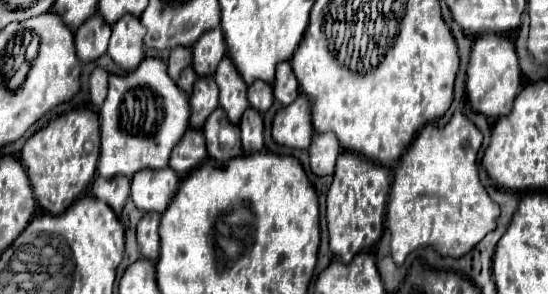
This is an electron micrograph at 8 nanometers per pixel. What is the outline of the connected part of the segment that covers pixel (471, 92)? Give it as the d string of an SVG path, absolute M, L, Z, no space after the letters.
M504 35L478 37L472 47L472 55L468 63L468 77L466 77L466 95L470 101L470 109L490 119L504 117L512 111L512 105L520 87L522 87L522 73L518 67L514 43Z

